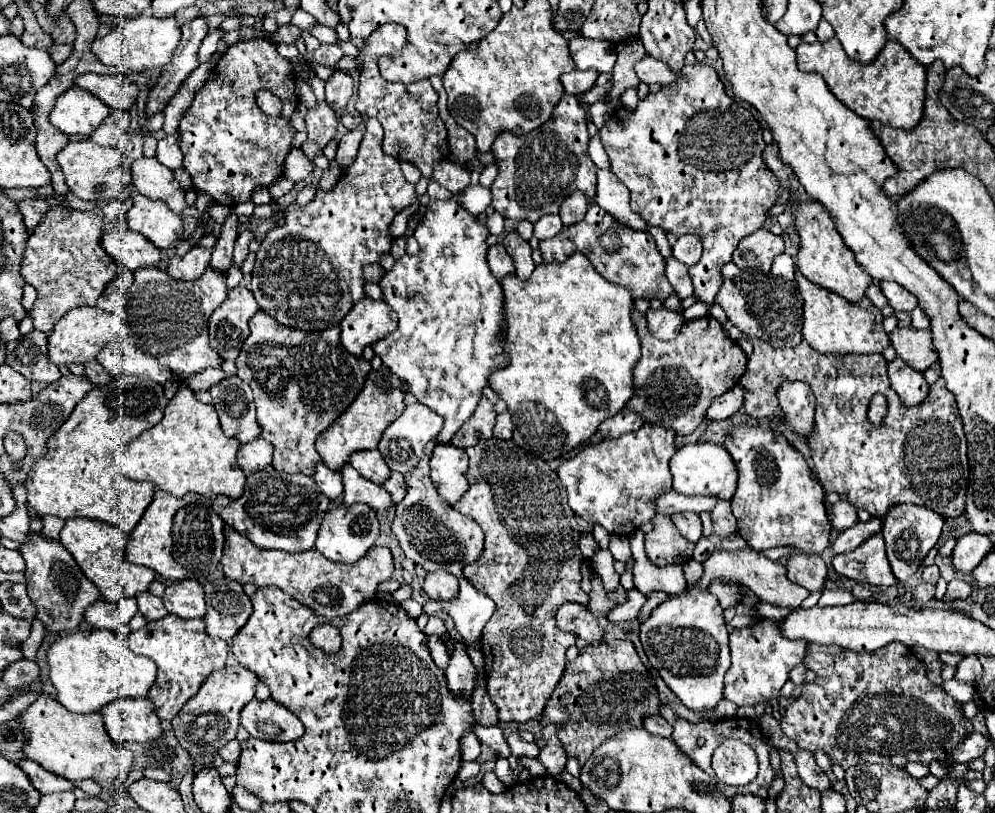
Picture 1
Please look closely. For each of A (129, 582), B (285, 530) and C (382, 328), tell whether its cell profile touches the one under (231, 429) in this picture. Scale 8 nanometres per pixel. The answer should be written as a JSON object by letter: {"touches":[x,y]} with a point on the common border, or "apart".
{"A":"apart","B":"apart","C":"apart"}

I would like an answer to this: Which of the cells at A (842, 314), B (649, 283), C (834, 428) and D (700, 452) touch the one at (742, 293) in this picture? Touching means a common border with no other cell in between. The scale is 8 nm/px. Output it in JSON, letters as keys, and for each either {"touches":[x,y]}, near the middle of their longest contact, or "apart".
{"A":{"touches":[802,308]},"B":"apart","C":{"touches":[772,345]},"D":"apart"}

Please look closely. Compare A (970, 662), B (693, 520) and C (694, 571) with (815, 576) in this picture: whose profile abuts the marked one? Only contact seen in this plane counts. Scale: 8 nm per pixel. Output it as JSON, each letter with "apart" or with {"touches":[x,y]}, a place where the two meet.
{"A":"apart","B":"apart","C":"apart"}

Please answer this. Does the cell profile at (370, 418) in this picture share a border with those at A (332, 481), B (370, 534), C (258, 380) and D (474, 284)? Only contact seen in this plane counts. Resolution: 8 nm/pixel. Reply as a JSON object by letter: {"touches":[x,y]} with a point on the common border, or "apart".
{"A":{"touches":[329,467]},"B":"apart","C":{"touches":[338,417]},"D":{"touches":[394,376]}}

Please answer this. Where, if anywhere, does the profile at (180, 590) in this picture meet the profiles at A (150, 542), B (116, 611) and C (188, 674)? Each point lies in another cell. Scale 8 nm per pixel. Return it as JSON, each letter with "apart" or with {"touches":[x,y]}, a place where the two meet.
{"A":{"touches":[189,578]},"B":"apart","C":{"touches":[183,618]}}

